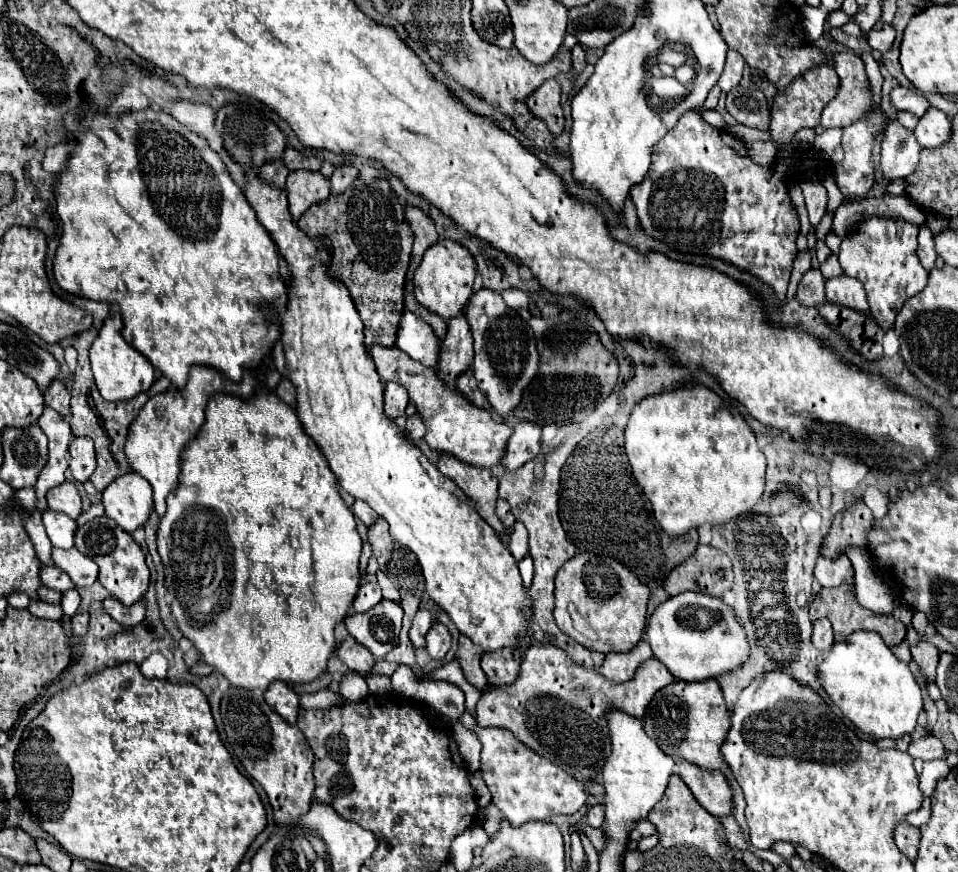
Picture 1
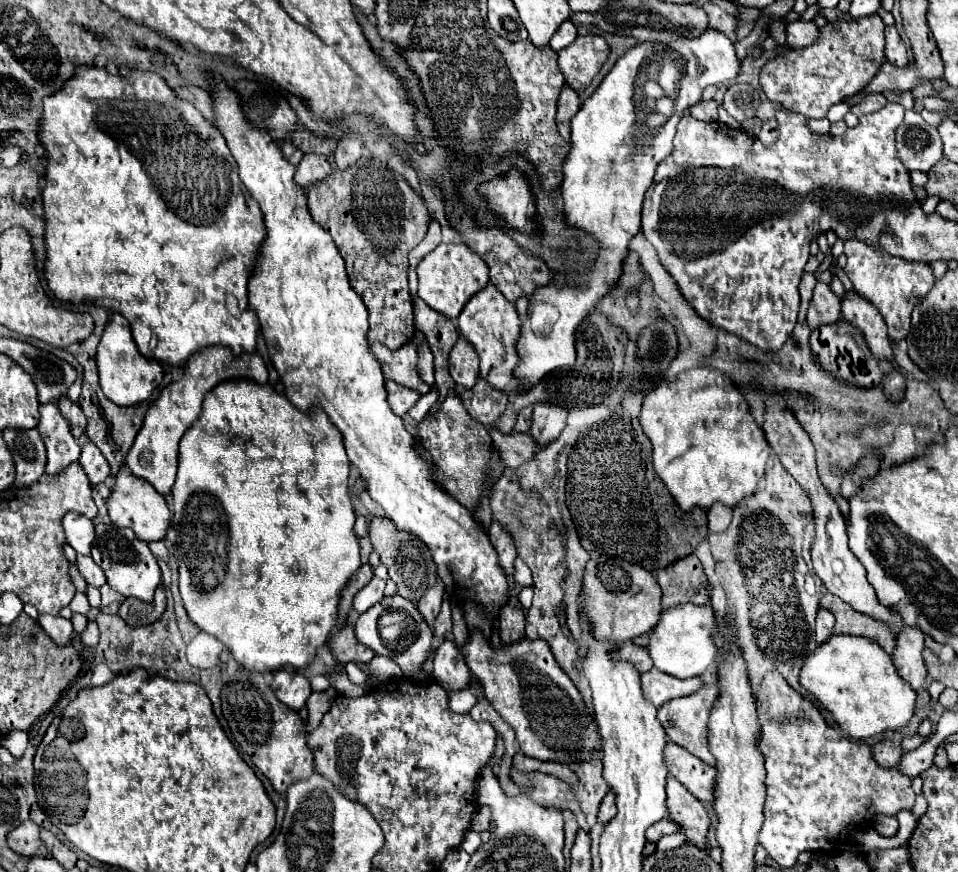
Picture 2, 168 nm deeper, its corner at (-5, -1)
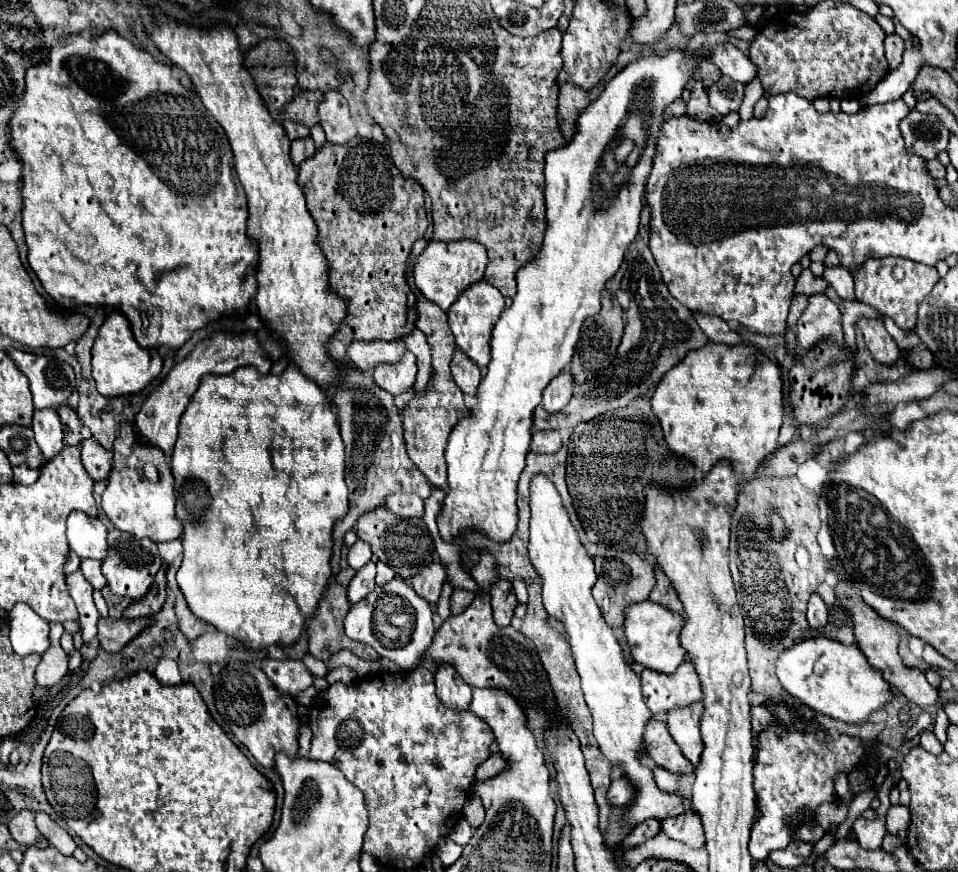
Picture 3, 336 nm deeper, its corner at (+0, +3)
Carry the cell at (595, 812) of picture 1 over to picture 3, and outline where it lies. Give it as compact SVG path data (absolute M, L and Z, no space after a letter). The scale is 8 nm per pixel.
M623 777L613 781L611 787L609 787L609 793L607 793L607 799L615 807L627 805L631 801L631 783L627 783L627 779L623 779Z

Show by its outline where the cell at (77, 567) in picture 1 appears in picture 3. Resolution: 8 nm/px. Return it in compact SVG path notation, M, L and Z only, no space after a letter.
M83 559L81 561L81 571L87 577L87 581L93 585L93 589L103 589L107 585L107 581L103 579L101 573L101 563L95 559Z

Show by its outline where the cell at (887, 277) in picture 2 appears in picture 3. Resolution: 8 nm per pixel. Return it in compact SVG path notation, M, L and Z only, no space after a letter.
M869 259L855 273L855 295L857 301L875 307L881 315L891 317L899 329L911 331L915 327L917 309L921 301L931 293L935 283L939 281L939 273L935 267L927 267L923 263L911 263L907 259Z

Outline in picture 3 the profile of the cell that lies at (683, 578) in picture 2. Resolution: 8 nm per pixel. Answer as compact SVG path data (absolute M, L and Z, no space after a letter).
M655 567L655 577L657 577L657 583L655 583L655 587L653 587L651 595L649 595L649 601L657 603L657 605L663 605L663 607L667 607L669 611L679 613L679 611L681 611L681 601L677 599L675 589L673 589L671 583L665 579L663 571L657 569L657 567Z

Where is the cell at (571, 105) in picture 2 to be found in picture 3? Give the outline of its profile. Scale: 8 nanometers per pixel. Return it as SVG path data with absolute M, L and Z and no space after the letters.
M563 83L559 87L559 125L567 141L573 139L577 119L587 105L589 105L589 95L581 87L573 83Z

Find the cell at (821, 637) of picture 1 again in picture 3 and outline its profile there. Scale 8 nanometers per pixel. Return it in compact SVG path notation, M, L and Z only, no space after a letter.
M813 593L809 603L807 603L807 621L809 621L809 627L813 627L813 629L825 627L827 625L827 613L829 613L829 609L827 609L825 601L817 593Z

